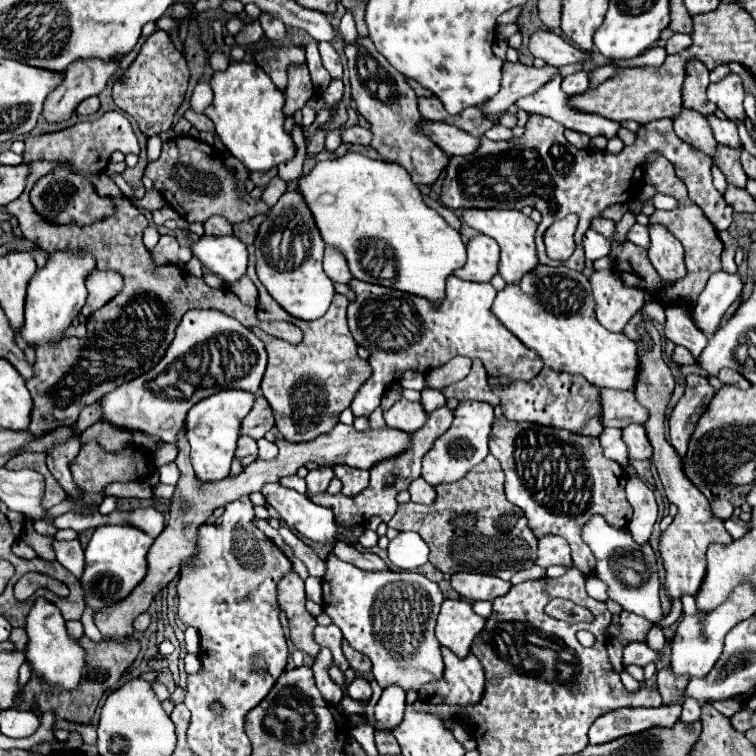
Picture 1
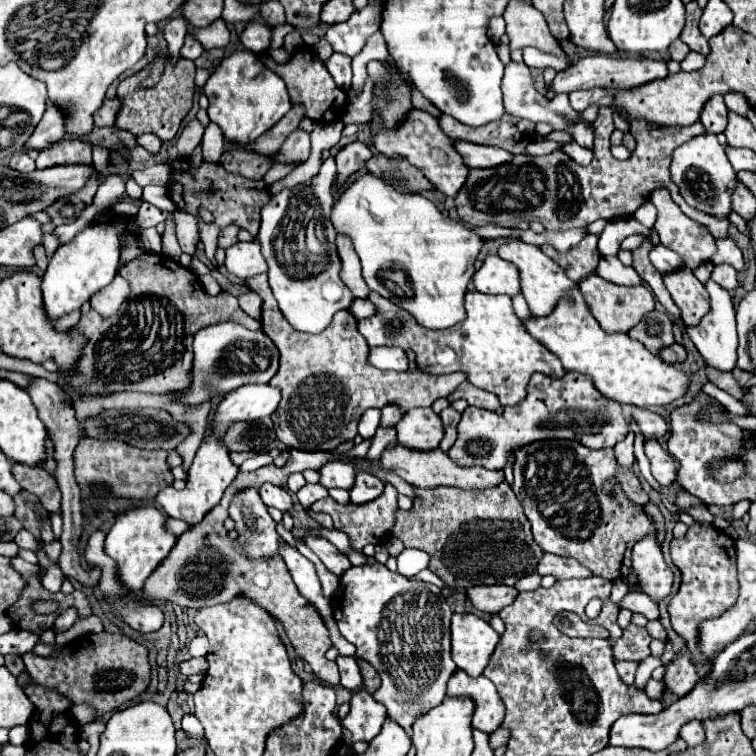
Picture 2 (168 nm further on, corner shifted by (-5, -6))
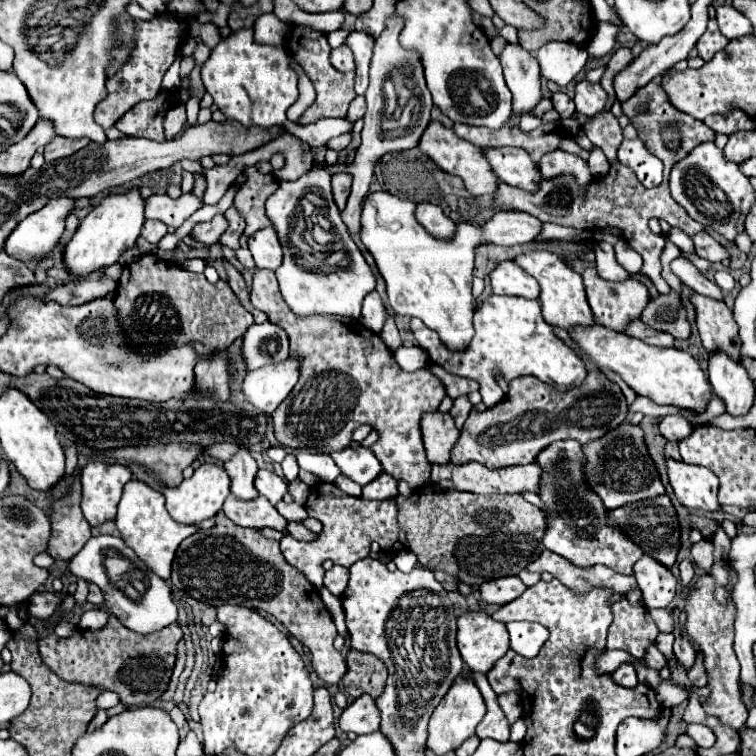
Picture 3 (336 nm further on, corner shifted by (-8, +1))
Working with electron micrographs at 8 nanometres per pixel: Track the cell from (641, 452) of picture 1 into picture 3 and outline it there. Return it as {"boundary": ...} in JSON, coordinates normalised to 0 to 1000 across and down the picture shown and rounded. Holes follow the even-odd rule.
{"boundary":[[[882,607],[882,620],[888,644],[906,671],[927,676],[951,676],[951,636],[938,620],[890,607]]]}

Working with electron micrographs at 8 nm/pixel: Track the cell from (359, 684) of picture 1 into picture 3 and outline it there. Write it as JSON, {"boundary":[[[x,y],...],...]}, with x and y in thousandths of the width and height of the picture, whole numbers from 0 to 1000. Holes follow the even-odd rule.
{"boundary":[[[480,919],[475,925],[470,925],[451,946],[448,951],[448,962],[456,970],[470,970],[470,972],[485,972],[485,970],[496,970],[501,964],[501,954],[504,946],[496,935],[496,927],[488,919]]]}

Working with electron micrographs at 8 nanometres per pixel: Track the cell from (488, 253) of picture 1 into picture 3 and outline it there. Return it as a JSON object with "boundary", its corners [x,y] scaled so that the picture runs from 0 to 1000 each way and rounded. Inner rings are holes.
{"boundary":[[[665,345],[652,356],[649,377],[655,390],[694,393],[694,396],[713,393],[713,374],[708,372],[708,366],[702,366],[679,345]]]}

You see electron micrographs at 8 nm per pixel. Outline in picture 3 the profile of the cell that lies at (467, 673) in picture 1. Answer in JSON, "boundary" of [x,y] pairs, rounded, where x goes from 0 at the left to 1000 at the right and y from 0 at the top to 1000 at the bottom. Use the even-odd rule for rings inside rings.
{"boundary":[[[626,890],[626,898],[628,898],[642,930],[644,930],[644,948],[642,948],[642,954],[634,956],[631,975],[634,978],[647,975],[647,978],[655,978],[660,983],[673,980],[673,956],[671,956],[671,951],[657,930],[657,917],[649,911],[649,906],[639,890]]]}

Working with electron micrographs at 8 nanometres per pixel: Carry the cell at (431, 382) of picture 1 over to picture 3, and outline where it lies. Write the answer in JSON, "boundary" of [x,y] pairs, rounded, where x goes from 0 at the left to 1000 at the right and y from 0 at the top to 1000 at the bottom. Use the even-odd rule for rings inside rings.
{"boundary":[[[337,356],[332,401],[337,409],[348,411],[358,427],[380,438],[385,451],[385,470],[398,478],[398,499],[393,509],[388,512],[385,522],[366,538],[366,544],[358,546],[364,581],[374,591],[385,591],[385,594],[411,594],[422,599],[440,599],[462,591],[467,570],[483,560],[501,573],[501,581],[493,589],[493,599],[496,604],[501,604],[507,620],[515,628],[520,628],[525,636],[538,636],[544,647],[552,647],[560,639],[567,639],[570,612],[565,610],[565,602],[562,602],[554,560],[560,546],[575,544],[583,528],[589,525],[589,515],[583,504],[567,491],[567,485],[560,485],[546,493],[533,491],[520,475],[520,467],[507,454],[507,448],[499,440],[480,433],[472,422],[438,419],[438,417],[409,417],[409,419],[390,417],[388,411],[382,411],[380,401],[374,398],[361,358]]]}

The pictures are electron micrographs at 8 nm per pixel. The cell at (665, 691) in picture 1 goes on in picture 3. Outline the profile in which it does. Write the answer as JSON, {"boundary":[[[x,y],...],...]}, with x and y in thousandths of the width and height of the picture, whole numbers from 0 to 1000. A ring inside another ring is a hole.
{"boundary":[[[896,843],[893,845],[893,869],[906,885],[914,885],[917,877],[919,877],[919,856],[917,856],[917,851],[911,845]]]}

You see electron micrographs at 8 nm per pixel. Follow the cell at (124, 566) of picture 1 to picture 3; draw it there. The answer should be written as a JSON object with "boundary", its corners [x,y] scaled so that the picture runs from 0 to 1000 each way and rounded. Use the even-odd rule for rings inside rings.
{"boundary":[[[173,634],[163,644],[163,657],[157,663],[157,676],[155,676],[152,694],[160,702],[163,716],[213,766],[224,766],[226,763],[226,745],[229,745],[231,729],[234,729],[237,718],[245,710],[253,708],[253,697],[239,694],[239,692],[226,687],[226,681],[218,673],[218,657],[210,649],[205,649],[202,644],[197,644],[194,639],[184,636],[184,634]]]}

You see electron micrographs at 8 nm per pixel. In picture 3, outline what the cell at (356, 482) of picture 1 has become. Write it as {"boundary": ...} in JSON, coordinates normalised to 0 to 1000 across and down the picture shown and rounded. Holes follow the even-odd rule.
{"boundary":[[[504,626],[496,636],[491,636],[488,642],[480,644],[480,660],[522,660],[528,655],[525,649],[525,636],[515,628],[515,626]]]}

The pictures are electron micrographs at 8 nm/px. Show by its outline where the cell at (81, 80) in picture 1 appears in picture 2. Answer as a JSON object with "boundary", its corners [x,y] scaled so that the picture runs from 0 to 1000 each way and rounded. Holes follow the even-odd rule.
{"boundary":[[[63,138],[58,156],[53,159],[53,164],[48,167],[42,183],[37,185],[34,196],[63,196],[66,190],[82,185],[87,180],[87,156],[85,156],[85,146],[79,146],[74,138]]]}

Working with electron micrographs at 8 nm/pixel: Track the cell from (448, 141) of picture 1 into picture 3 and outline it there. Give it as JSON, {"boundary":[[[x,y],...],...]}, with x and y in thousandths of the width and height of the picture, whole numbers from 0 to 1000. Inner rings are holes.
{"boundary":[[[660,194],[639,200],[647,210],[652,226],[663,234],[665,242],[687,247],[697,255],[708,255],[710,245],[718,239],[713,221],[702,213],[697,200],[681,194]]]}

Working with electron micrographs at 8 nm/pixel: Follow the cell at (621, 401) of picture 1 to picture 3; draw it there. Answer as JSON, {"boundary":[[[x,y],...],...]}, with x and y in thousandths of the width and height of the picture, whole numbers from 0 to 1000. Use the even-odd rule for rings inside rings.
{"boundary":[[[882,549],[872,560],[872,570],[882,583],[898,583],[898,581],[906,581],[909,575],[914,575],[917,560],[898,549]]]}

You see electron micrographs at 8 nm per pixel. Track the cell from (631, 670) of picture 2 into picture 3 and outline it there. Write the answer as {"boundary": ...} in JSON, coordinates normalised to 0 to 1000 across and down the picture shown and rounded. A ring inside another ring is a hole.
{"boundary":[[[824,877],[824,880],[813,888],[811,898],[813,898],[813,903],[821,906],[821,909],[840,909],[840,906],[845,903],[845,901],[843,901],[843,890],[840,890],[837,880],[832,880],[832,877]]]}

